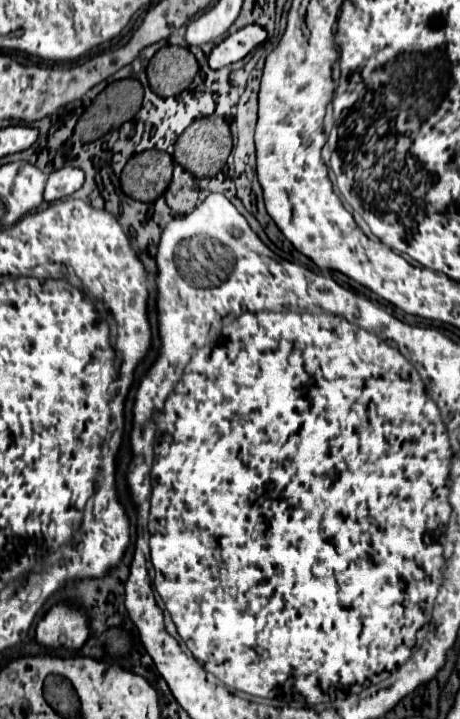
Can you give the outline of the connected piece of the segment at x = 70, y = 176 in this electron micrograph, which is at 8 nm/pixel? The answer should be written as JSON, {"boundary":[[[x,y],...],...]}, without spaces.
{"boundary":[[[61,168],[61,170],[55,170],[47,178],[43,198],[47,202],[55,202],[55,200],[61,200],[65,196],[71,196],[73,192],[77,192],[83,186],[83,180],[85,180],[85,174],[79,168]]]}

